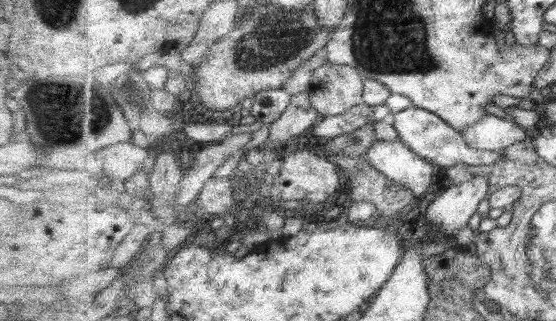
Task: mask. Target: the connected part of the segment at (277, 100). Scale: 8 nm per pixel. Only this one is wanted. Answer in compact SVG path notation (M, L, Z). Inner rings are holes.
M269 89L260 91L253 97L253 106L250 113L255 121L269 125L286 112L293 94L284 89Z

